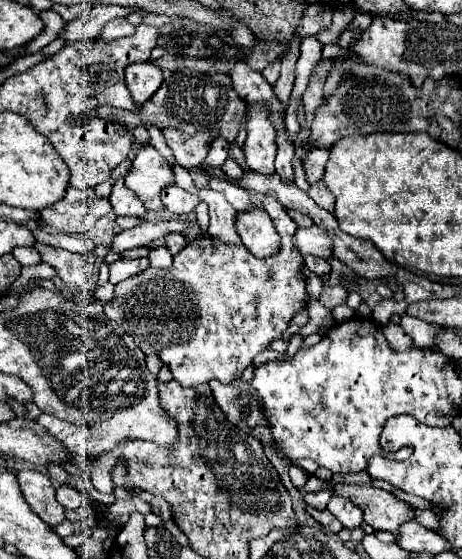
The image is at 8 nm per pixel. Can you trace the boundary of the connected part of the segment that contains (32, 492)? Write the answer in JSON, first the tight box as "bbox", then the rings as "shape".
{"bbox":[17,470,65,526],"shape":[[[19,470],[17,472],[21,492],[31,506],[31,510],[49,526],[57,526],[65,520],[65,508],[55,498],[55,488],[49,476],[37,470]]]}

